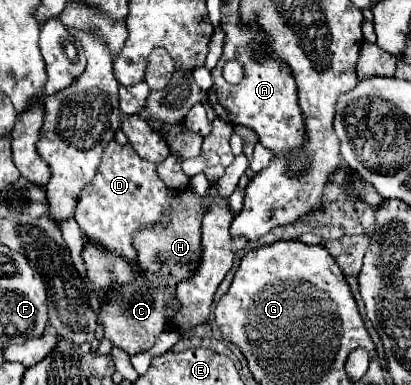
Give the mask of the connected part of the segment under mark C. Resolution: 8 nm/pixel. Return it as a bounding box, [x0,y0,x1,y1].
[99,277,171,355]

